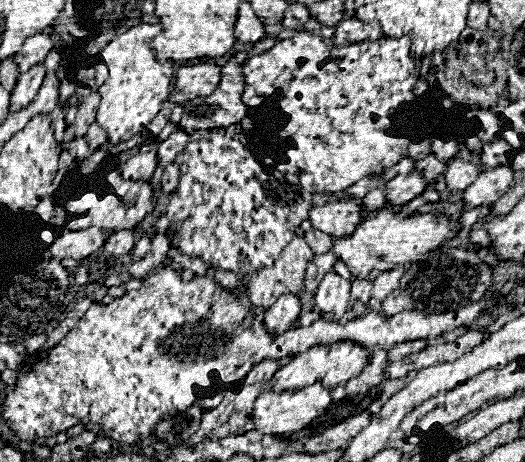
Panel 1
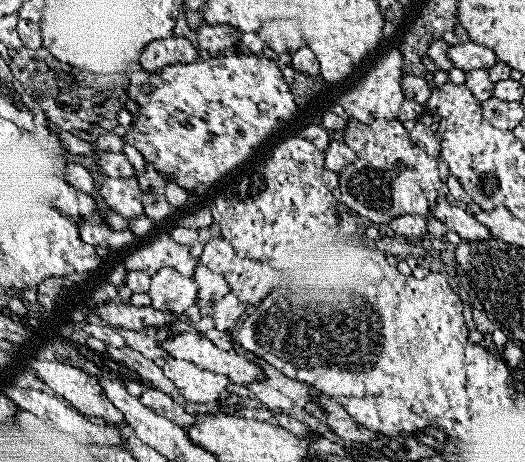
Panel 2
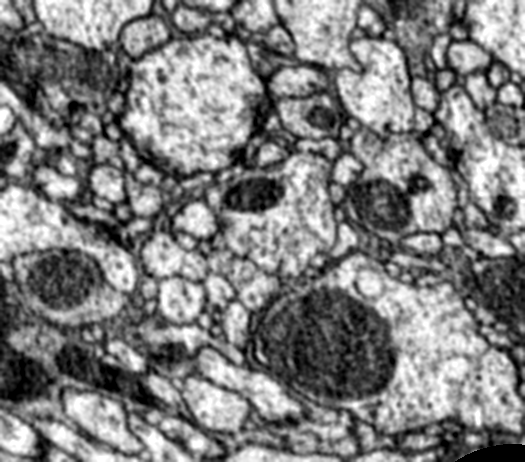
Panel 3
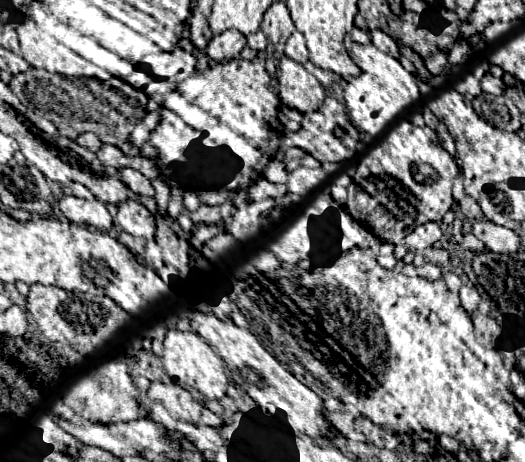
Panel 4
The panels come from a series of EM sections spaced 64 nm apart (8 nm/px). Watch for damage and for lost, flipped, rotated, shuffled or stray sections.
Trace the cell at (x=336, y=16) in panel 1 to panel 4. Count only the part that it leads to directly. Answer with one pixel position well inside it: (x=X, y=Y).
(x=229, y=44)

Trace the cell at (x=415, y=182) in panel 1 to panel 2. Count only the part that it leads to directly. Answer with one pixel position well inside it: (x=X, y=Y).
(x=157, y=208)

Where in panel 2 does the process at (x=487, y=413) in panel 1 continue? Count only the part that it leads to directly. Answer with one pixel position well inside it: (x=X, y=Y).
(x=58, y=414)

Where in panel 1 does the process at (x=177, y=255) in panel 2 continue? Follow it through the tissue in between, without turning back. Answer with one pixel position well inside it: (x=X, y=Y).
(x=389, y=238)

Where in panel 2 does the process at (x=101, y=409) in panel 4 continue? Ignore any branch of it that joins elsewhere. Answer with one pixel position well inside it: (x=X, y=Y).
(x=75, y=386)

